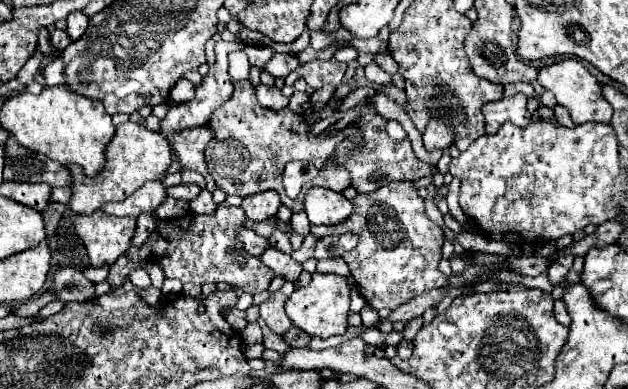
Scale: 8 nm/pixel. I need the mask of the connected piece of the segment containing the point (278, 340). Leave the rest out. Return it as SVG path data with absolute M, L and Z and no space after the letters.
M259 318L257 323L260 325L262 332L264 332L264 346L270 348L270 350L276 350L276 352L286 352L288 350L288 344L284 342L284 338L276 332L272 332L266 323Z

